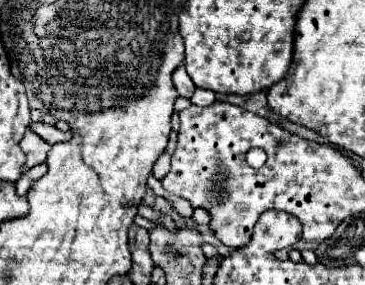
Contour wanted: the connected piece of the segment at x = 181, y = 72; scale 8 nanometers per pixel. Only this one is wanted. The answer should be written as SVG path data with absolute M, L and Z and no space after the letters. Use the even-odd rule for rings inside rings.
M183 65L173 73L173 83L175 83L175 89L179 91L181 97L189 99L193 95L193 91L195 91L195 83L191 81L191 77L187 75L187 71L185 71Z

